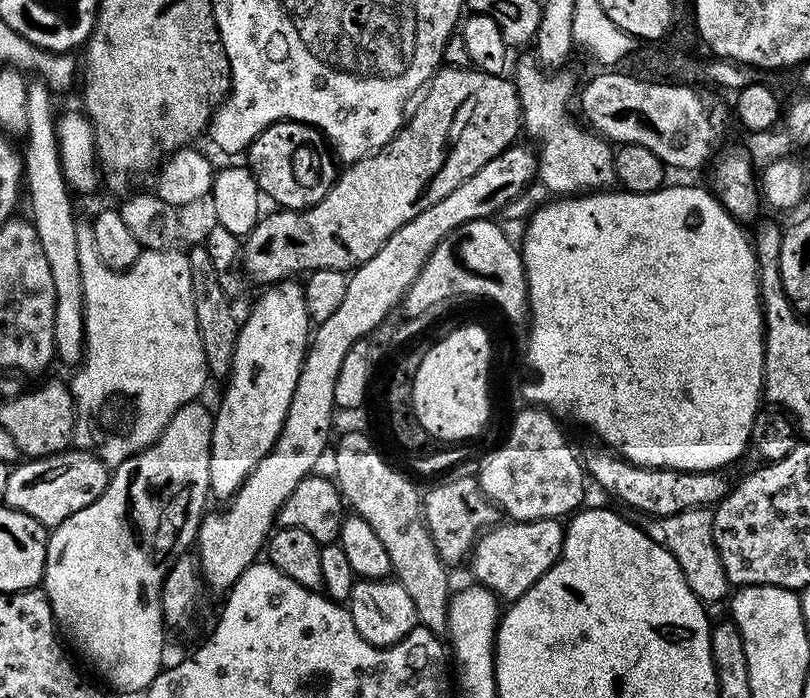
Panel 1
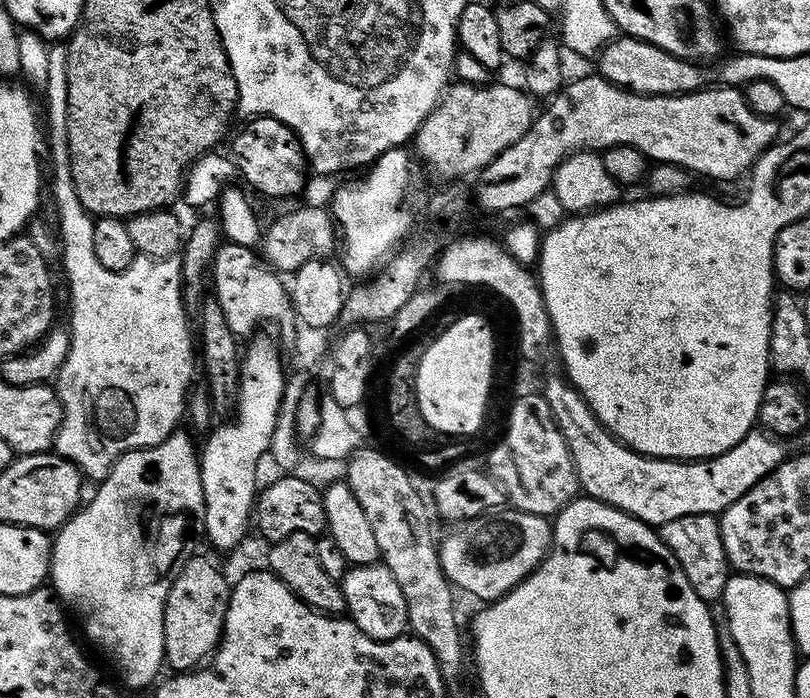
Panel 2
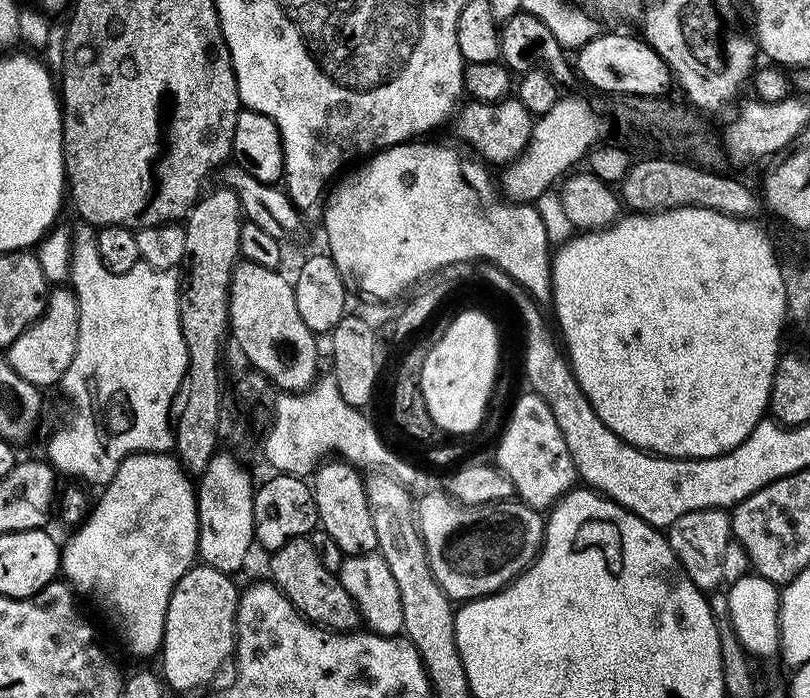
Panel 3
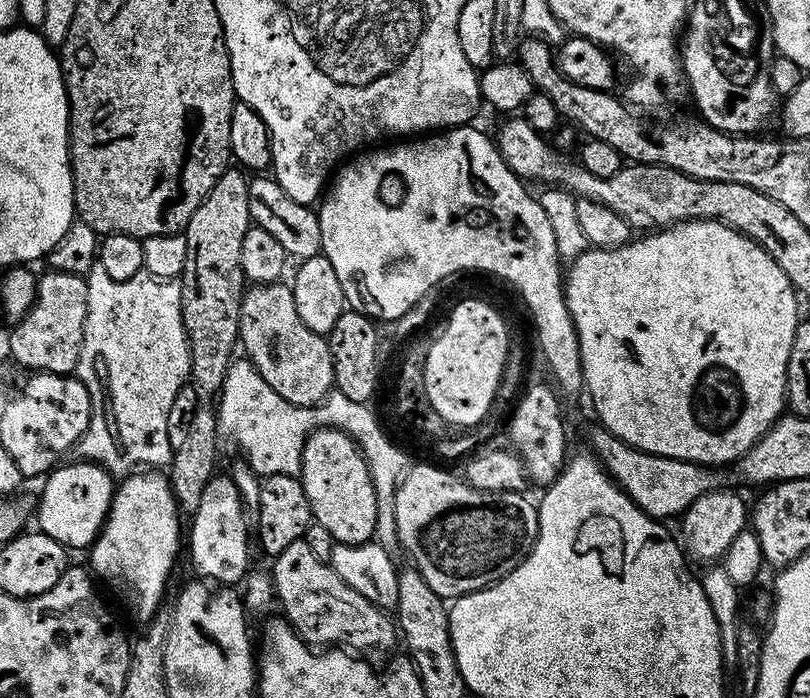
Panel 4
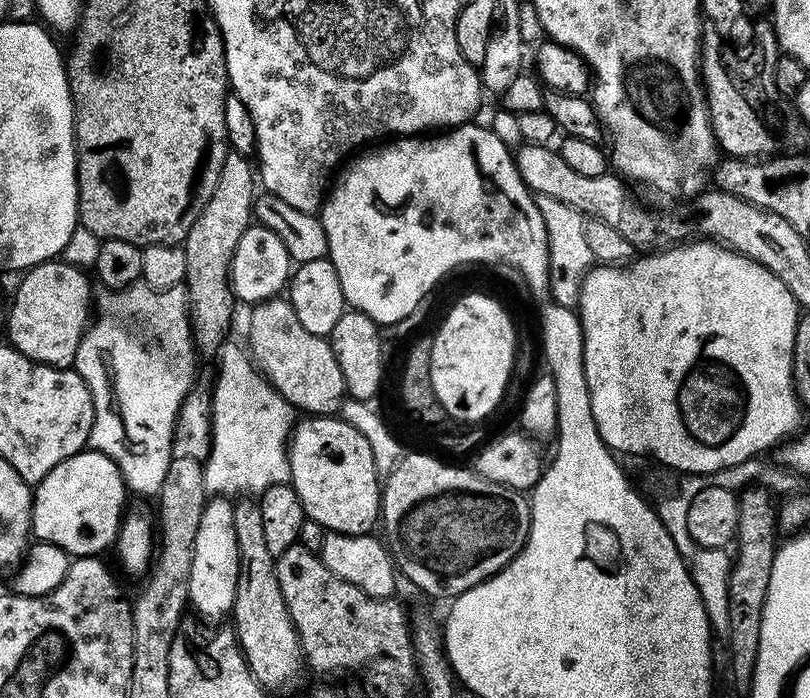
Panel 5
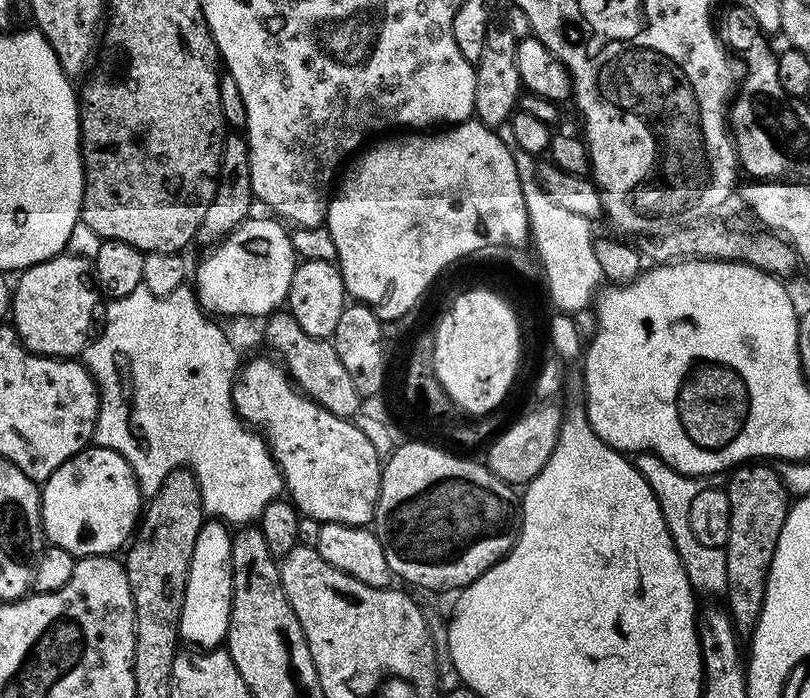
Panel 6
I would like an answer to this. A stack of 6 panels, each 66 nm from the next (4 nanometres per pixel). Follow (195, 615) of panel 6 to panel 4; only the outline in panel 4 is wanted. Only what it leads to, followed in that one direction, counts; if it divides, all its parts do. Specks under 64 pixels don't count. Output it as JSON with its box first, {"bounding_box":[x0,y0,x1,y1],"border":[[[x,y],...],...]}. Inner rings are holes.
{"bounding_box":[186,474,250,586],"border":[[[217,474],[213,476],[210,482],[206,482],[206,490],[202,490],[202,502],[198,502],[198,510],[191,513],[190,520],[192,520],[192,529],[187,529],[186,532],[186,552],[192,555],[192,564],[197,568],[199,575],[203,579],[209,582],[215,582],[220,586],[236,586],[241,583],[247,577],[250,571],[250,565],[248,565],[248,532],[250,536],[250,525],[246,517],[244,516],[244,507],[242,506],[242,498],[238,494],[238,486],[230,479],[226,474]]]}

